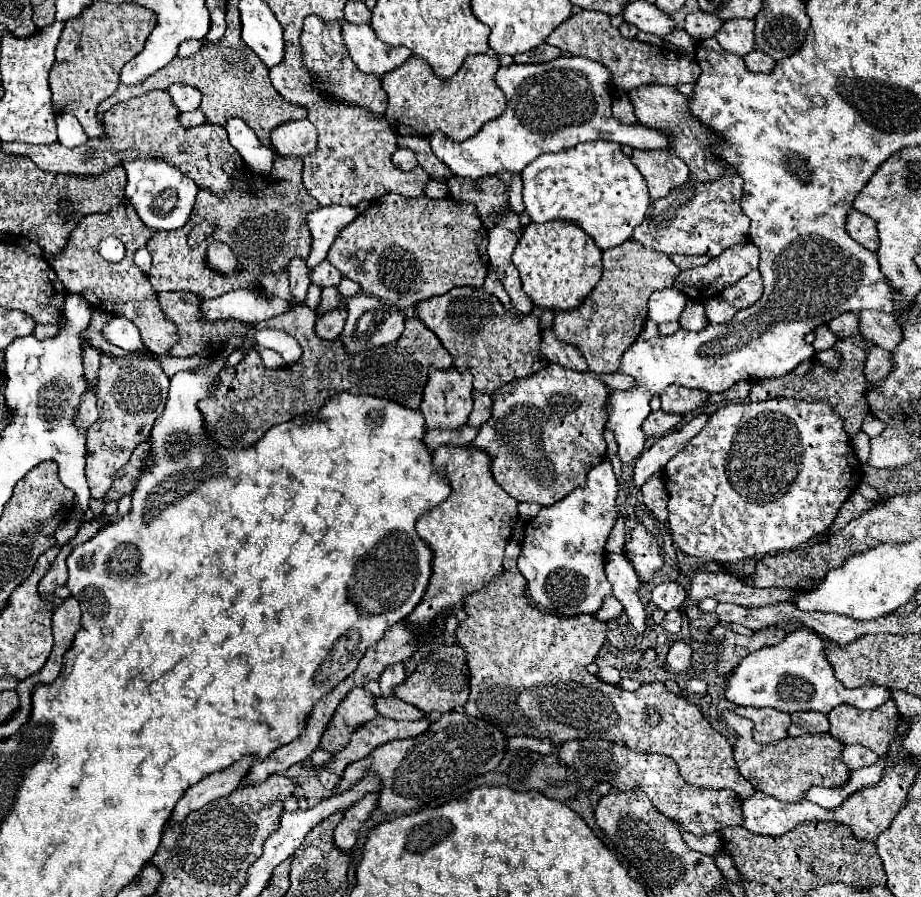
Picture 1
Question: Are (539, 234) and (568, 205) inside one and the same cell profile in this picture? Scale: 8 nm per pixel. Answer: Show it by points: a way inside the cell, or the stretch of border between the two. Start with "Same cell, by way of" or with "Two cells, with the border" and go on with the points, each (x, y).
Two cells, with the border (532, 222), (534, 222), (535, 224), (542, 224), (548, 223), (548, 221), (570, 221), (571, 224), (576, 224), (579, 228), (582, 228), (583, 230)

